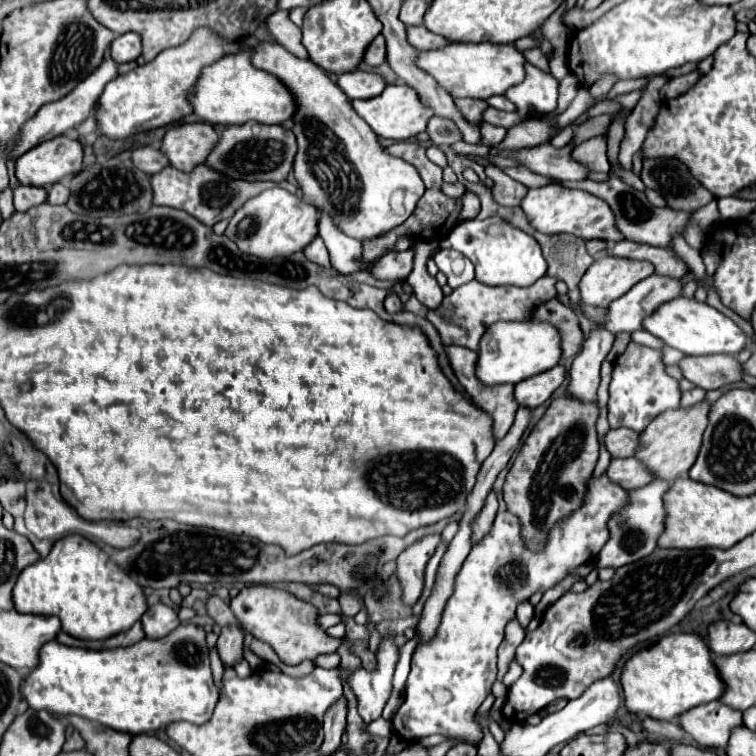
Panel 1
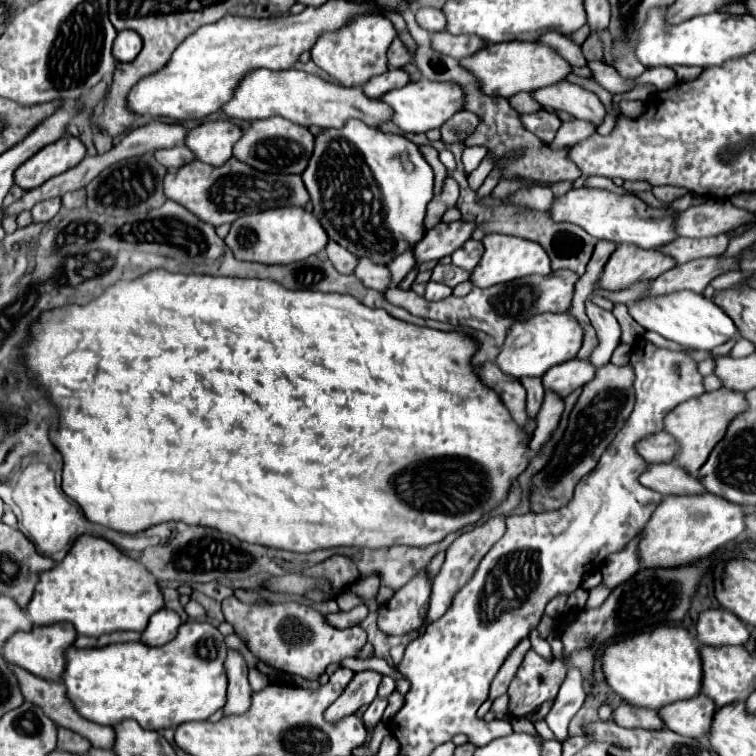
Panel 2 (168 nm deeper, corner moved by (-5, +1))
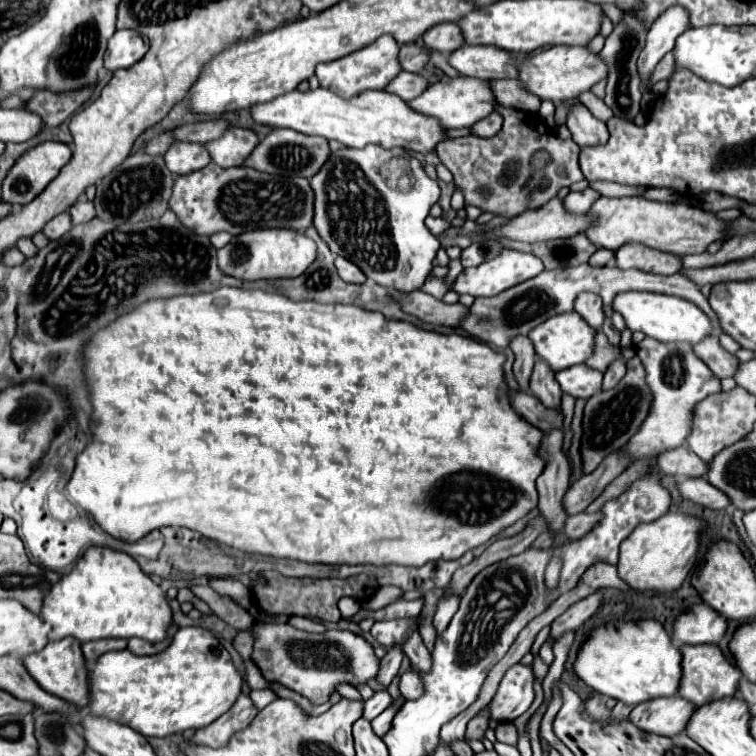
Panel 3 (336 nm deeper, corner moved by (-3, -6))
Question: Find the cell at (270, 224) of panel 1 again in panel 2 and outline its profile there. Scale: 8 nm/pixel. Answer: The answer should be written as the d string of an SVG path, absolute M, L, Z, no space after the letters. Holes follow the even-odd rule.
M293 206L241 216L231 224L231 232L225 238L227 248L231 248L237 260L261 264L293 264L321 252L327 246L327 242L327 232L319 224L319 220L311 212Z

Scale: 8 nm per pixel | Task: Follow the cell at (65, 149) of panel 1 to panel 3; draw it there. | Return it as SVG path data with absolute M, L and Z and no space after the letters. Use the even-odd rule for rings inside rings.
M45 141L45 143L41 143L29 151L25 151L17 159L17 163L9 169L7 177L1 183L3 201L13 203L13 205L25 205L25 203L33 201L49 185L49 181L53 181L59 175L61 167L65 167L69 163L71 155L73 155L71 147L65 143L57 143L57 141Z

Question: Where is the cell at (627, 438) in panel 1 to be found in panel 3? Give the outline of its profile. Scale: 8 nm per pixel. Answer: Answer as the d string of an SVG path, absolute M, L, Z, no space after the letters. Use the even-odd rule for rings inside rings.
M685 445L677 447L673 451L661 453L661 457L657 457L657 465L659 465L663 475L673 475L677 479L703 477L707 467L709 467L693 451L689 451L689 447L685 447Z

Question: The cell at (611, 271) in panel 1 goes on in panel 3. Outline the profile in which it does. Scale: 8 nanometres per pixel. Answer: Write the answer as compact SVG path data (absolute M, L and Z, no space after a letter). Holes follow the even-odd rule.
M627 243L625 247L617 249L615 265L619 269L639 269L655 275L675 275L683 269L677 255L653 251L651 247L641 247L639 243Z

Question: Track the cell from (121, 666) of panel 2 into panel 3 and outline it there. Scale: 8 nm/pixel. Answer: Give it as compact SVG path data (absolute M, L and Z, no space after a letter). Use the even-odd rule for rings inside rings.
M203 627L179 629L173 643L157 655L139 657L127 649L109 651L89 665L87 681L89 715L129 725L145 737L207 727L235 703L243 685L227 649Z

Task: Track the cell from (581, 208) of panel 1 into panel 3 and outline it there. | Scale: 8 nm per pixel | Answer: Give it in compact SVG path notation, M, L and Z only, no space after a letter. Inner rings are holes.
M599 197L591 205L587 215L591 217L591 223L585 229L585 237L595 247L605 247L611 251L617 251L625 243L641 243L651 249L659 249L681 257L701 253L709 247L709 243L725 239L723 237L725 221L717 219L709 211L685 203L659 203L641 197L617 197L617 199Z

